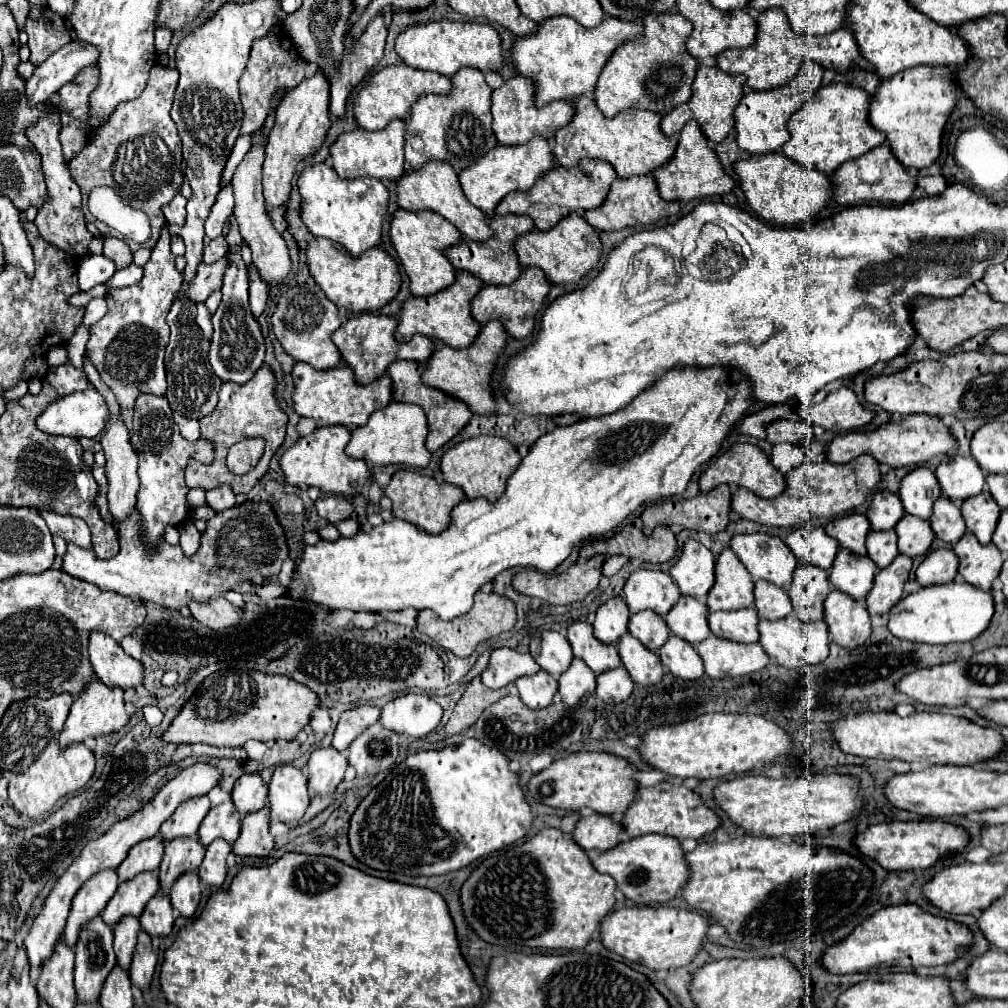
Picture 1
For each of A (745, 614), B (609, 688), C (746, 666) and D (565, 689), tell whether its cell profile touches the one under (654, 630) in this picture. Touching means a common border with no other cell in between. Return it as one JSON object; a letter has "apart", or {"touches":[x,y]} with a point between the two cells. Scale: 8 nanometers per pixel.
{"A":"apart","B":"apart","C":"apart","D":"apart"}

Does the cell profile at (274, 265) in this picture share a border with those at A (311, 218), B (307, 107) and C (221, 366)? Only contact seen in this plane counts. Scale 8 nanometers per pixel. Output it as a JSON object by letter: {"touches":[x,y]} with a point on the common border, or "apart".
{"A":"apart","B":{"touches":[262,177]},"C":{"touches":[238,228]}}

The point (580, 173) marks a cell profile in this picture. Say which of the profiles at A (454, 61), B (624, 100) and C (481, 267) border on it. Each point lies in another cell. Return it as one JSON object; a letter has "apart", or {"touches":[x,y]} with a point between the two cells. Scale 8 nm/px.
{"A":"apart","B":"apart","C":{"touches":[518,214]}}

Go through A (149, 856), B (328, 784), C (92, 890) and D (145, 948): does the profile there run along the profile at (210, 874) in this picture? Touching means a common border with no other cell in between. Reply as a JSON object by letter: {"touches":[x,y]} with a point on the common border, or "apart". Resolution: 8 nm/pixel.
{"A":"apart","B":"apart","C":"apart","D":"apart"}

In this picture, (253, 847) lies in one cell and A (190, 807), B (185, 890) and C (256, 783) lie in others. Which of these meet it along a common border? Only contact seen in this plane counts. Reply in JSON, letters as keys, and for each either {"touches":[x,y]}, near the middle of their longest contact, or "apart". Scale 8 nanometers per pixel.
{"A":"apart","B":"apart","C":{"touches":[255,810]}}

